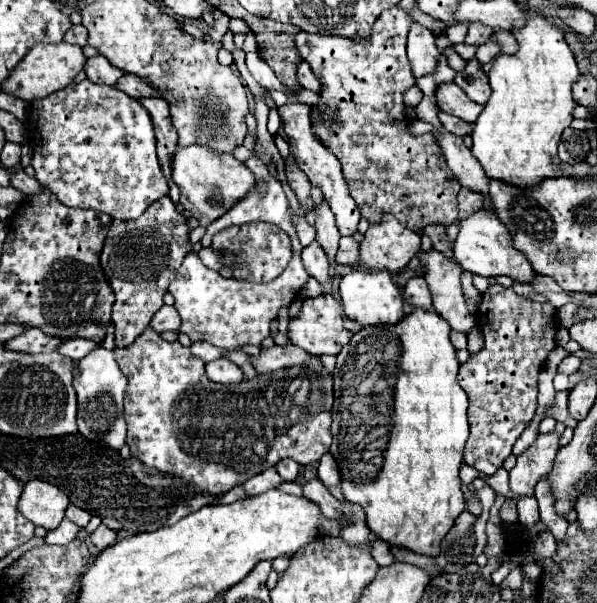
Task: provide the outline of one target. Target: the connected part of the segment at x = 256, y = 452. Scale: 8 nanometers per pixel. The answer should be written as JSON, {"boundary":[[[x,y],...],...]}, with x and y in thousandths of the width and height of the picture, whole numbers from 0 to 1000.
{"boundary":[[[253,542],[209,579],[193,579],[199,609],[213,625],[213,731],[219,755],[263,781],[303,794],[330,818],[370,821],[394,804],[407,804],[417,791],[461,774],[471,761],[487,758],[501,771],[534,765],[554,738],[554,675],[558,675],[558,625],[541,615],[541,605],[524,592],[511,612],[471,612],[430,629],[410,629],[400,638],[367,638],[347,629],[340,599],[323,592],[317,575],[273,566]]]}

